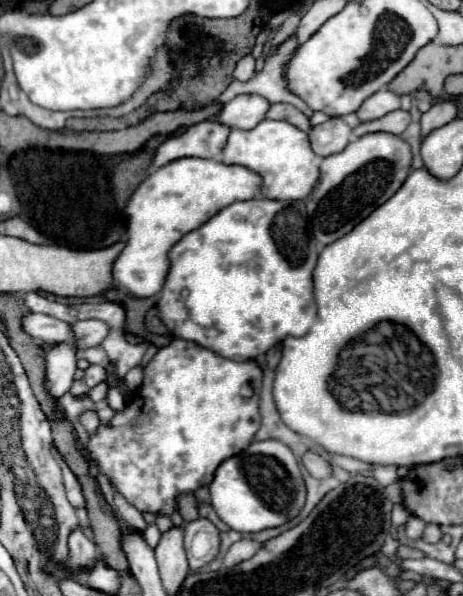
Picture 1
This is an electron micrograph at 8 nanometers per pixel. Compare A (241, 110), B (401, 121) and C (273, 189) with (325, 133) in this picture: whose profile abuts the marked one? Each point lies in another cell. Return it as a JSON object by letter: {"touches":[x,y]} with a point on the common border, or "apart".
{"A":"apart","B":{"touches":[352,132]},"C":{"touches":[312,147]}}

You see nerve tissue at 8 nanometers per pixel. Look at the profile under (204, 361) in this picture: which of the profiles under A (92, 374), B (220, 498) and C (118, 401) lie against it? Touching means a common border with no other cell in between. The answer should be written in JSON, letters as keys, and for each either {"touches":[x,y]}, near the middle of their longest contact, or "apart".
{"A":"apart","B":{"touches":[227,458]},"C":{"touches":[124,407]}}

